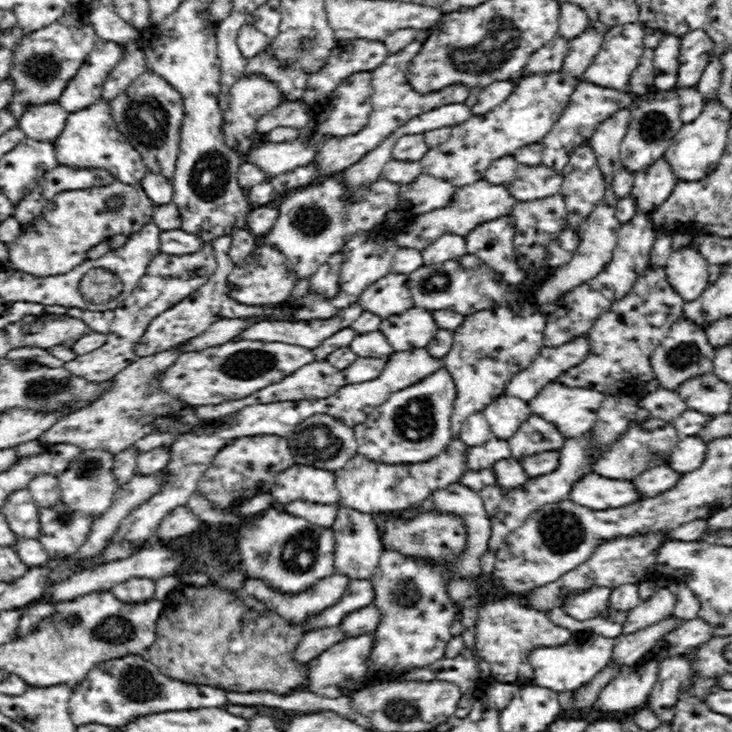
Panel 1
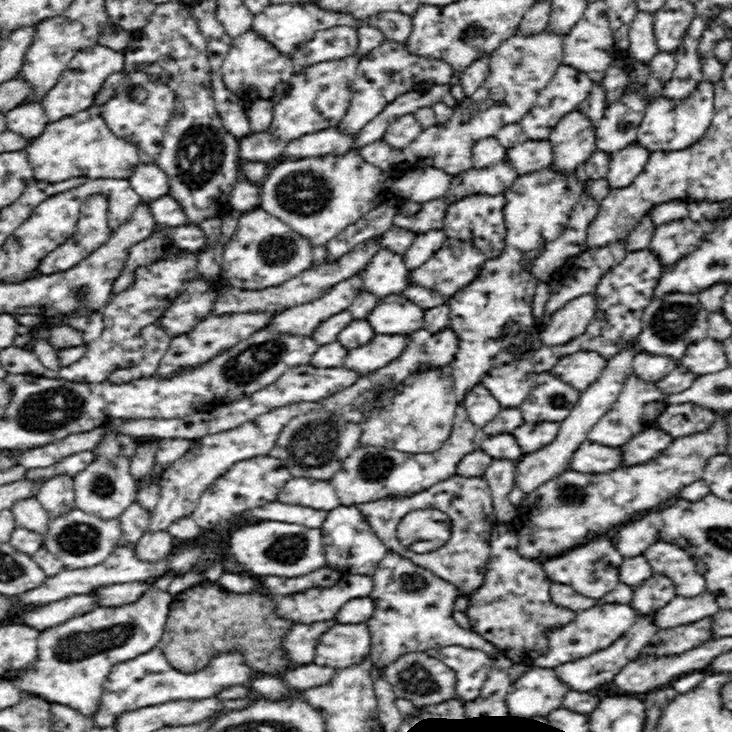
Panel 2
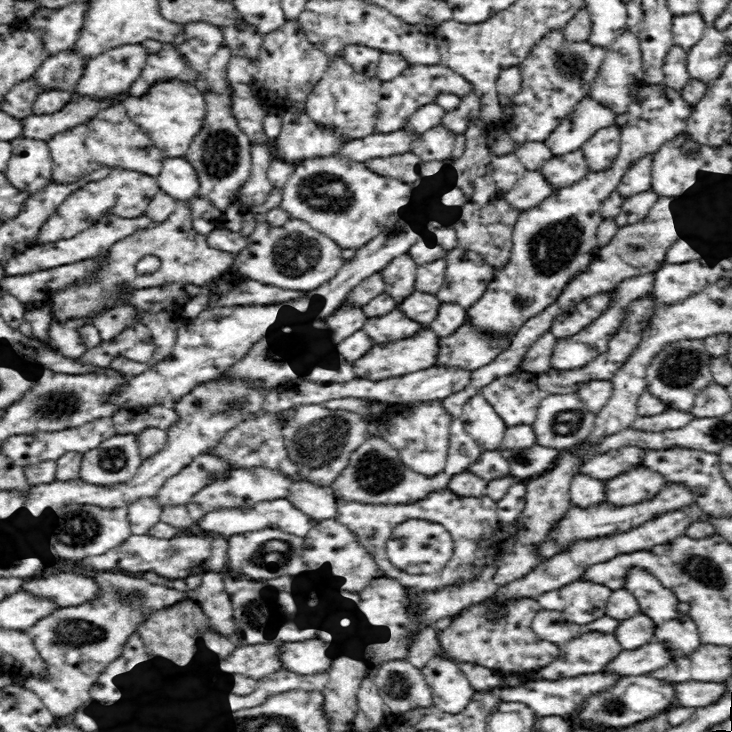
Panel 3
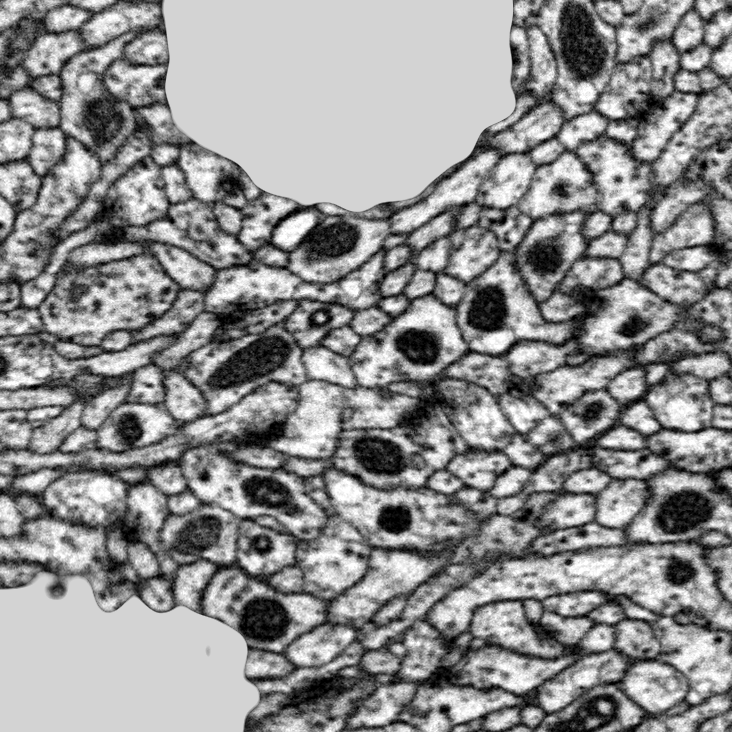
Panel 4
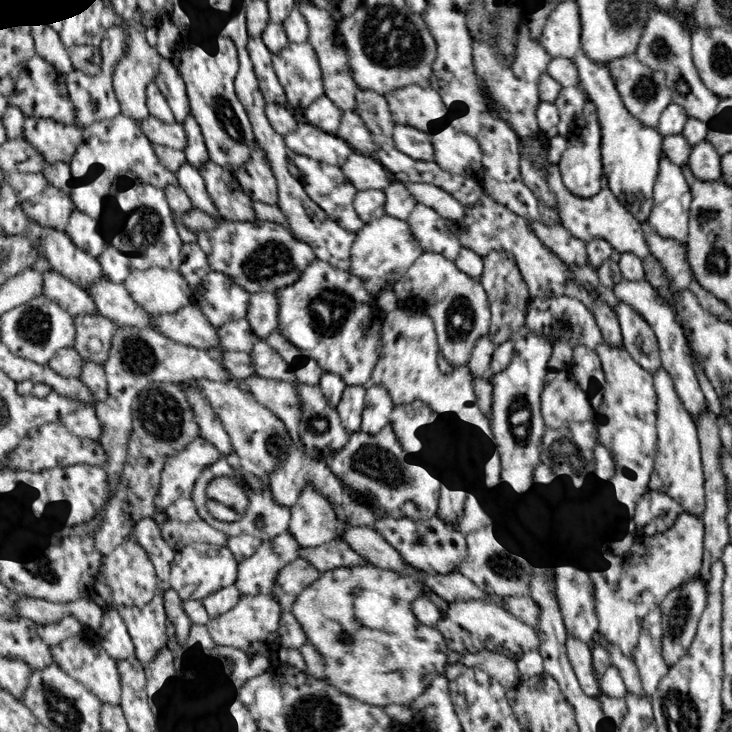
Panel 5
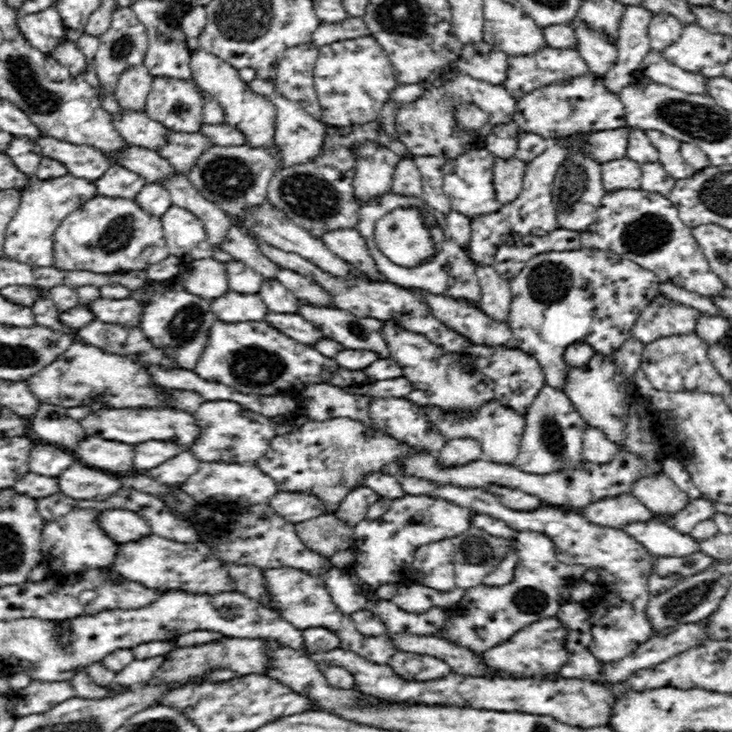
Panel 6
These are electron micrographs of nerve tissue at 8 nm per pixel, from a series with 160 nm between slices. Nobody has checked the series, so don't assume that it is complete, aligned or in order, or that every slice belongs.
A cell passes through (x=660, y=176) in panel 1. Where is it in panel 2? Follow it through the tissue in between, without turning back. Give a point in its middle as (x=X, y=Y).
(x=626, y=165)

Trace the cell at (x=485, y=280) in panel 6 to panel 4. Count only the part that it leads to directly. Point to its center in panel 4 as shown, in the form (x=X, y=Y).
(x=191, y=304)

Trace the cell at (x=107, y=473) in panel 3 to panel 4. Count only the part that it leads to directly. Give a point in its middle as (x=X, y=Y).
(x=131, y=426)

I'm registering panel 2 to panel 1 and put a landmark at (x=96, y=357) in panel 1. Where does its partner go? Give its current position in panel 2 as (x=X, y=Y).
(x=86, y=369)

